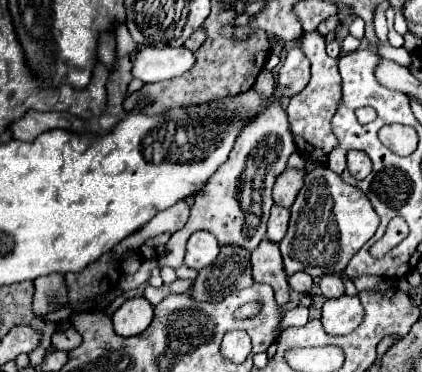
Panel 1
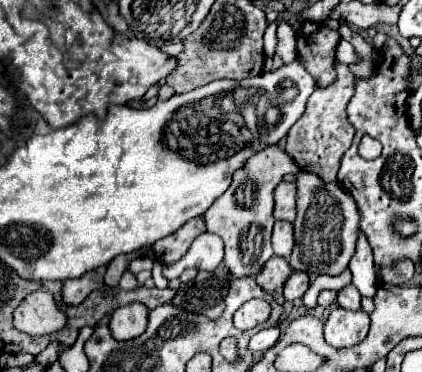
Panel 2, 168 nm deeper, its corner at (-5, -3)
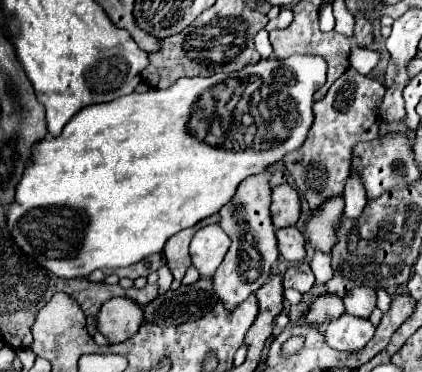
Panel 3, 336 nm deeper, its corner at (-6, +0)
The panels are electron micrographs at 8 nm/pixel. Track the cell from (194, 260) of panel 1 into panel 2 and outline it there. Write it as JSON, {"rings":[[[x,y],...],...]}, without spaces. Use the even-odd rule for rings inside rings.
{"rings":[[[202,233],[194,239],[194,243],[190,245],[188,253],[182,259],[178,259],[174,265],[162,265],[162,275],[166,279],[176,279],[188,267],[214,271],[222,263],[222,259],[224,259],[222,239],[218,235]]]}

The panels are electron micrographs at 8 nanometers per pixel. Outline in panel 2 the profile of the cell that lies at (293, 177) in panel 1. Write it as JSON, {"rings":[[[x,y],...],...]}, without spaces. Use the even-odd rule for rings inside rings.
{"rings":[[[282,181],[282,183],[276,187],[274,201],[276,201],[274,217],[276,217],[276,219],[294,221],[294,217],[296,217],[296,185]]]}

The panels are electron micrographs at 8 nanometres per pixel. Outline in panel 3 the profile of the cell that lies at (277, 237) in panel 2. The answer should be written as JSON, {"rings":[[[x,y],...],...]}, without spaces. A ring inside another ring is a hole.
{"rings":[[[295,226],[277,230],[277,242],[279,242],[279,252],[285,260],[303,262],[303,258],[305,258],[305,236]]]}

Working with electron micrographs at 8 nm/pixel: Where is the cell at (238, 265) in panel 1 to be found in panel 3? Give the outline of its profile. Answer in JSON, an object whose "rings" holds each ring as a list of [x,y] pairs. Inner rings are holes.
{"rings":[[[201,278],[191,286],[181,286],[179,290],[167,290],[153,302],[143,306],[145,322],[155,322],[159,326],[179,326],[191,322],[211,312],[217,304],[211,280]]]}

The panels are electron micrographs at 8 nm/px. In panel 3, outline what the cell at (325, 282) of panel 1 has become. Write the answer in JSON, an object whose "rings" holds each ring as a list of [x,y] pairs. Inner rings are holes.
{"rings":[[[357,286],[355,290],[349,290],[343,298],[345,302],[345,312],[357,318],[369,318],[369,314],[375,310],[377,294],[375,288],[367,286]]]}

